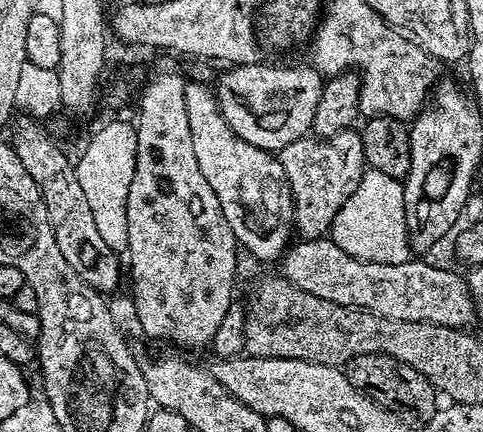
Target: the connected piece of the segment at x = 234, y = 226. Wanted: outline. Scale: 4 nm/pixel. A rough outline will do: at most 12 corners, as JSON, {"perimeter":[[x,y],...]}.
{"perimeter":[[189,81],[198,166],[237,243],[279,259],[268,234],[269,151],[239,138],[211,85]]}

